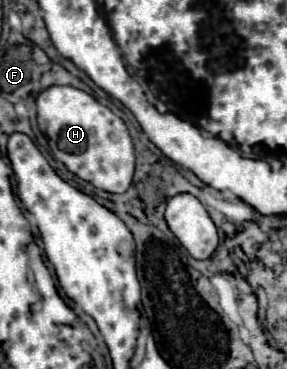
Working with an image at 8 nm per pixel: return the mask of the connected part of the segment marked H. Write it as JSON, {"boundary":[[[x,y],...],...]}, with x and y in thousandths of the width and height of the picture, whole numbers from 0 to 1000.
{"boundary":[[[178,233],[150,244],[150,255],[136,255],[129,266],[129,336],[136,352],[164,369],[185,423],[213,434],[275,482],[317,493],[345,515],[408,520],[408,526],[436,520],[456,504],[463,461],[470,461],[470,407],[463,407],[449,352],[415,314],[401,314],[373,287],[345,282],[303,249],[268,244],[254,233]]]}

